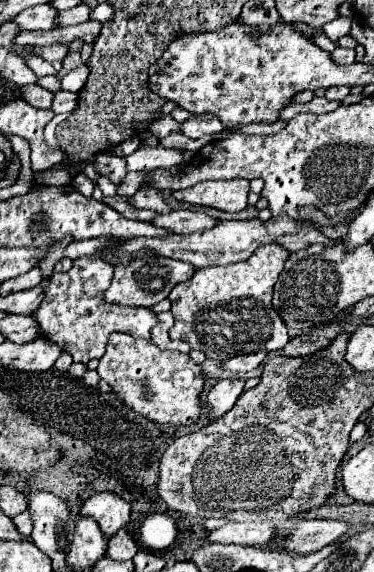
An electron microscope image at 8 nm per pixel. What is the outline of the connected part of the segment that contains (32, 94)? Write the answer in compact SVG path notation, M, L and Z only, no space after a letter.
M24 85L22 87L22 97L34 105L34 107L40 107L40 109L48 109L52 105L52 93L42 89L40 85Z

